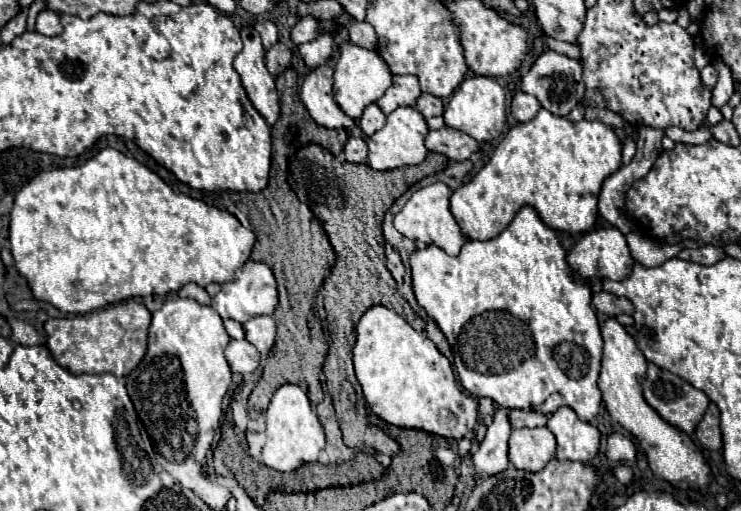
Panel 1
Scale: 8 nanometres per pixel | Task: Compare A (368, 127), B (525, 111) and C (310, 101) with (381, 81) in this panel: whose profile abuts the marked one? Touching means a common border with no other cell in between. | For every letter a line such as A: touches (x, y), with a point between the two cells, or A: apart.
A: touches (364, 110)
B: apart
C: touches (336, 102)

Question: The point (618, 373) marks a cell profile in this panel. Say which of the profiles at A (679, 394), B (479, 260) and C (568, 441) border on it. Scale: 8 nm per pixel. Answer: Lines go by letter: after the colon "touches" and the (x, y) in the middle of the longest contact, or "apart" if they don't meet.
A: touches (656, 410)
B: touches (600, 363)
C: apart

